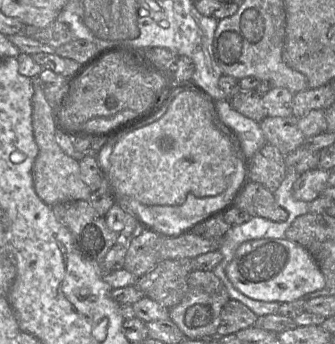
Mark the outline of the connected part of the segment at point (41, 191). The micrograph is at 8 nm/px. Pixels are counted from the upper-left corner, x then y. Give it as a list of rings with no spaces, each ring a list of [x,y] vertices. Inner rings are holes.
[[[38,76],[31,79],[33,80],[32,127],[38,146],[38,155],[32,169],[35,191],[39,198],[49,206],[65,201],[89,201],[92,191],[82,179],[79,161],[68,156],[57,142],[55,109],[47,101]]]

